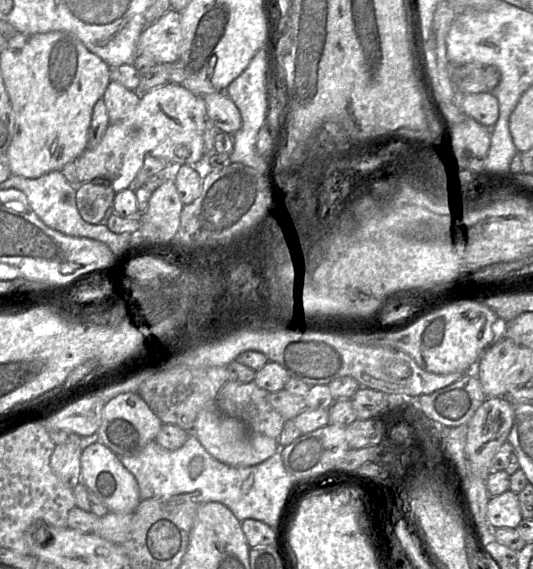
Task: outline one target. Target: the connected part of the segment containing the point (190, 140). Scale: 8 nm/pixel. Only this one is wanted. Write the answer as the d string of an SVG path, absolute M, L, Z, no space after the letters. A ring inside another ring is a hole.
M166 83L141 94L137 107L121 120L111 122L94 149L77 158L80 183L101 177L109 181L115 193L130 188L146 157L163 159L170 168L193 165L204 156L203 134L207 108L203 96L196 95L182 84Z

